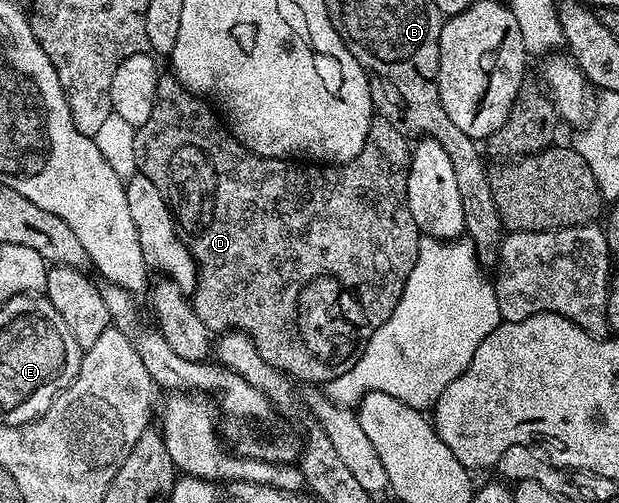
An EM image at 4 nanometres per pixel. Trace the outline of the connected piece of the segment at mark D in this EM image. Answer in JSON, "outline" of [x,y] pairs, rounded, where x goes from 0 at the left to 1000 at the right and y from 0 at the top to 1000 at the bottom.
{"outline":[[[276,143],[260,145],[252,159],[252,197],[249,199],[249,217],[242,223],[242,233],[236,239],[236,247],[218,252],[220,268],[216,270],[216,310],[220,312],[220,336],[225,344],[236,350],[236,358],[242,358],[242,366],[249,366],[249,374],[255,374],[255,382],[271,402],[271,416],[278,421],[278,431],[288,443],[288,455],[300,475],[304,499],[310,505],[310,515],[317,521],[317,575],[307,586],[307,598],[313,620],[320,628],[320,636],[326,636],[326,644],[333,644],[333,652],[344,660],[367,660],[372,656],[389,656],[397,668],[404,668],[404,676],[417,692],[417,700],[423,708],[423,716],[430,716],[438,728],[444,730],[467,753],[480,751],[485,759],[520,759],[532,763],[543,750],[553,748],[554,742],[564,740],[572,724],[582,712],[582,698],[588,694],[588,686],[598,676],[598,668],[609,656],[622,636],[637,620],[637,612],[643,604],[643,596],[653,579],[656,557],[662,549],[662,541],[669,533],[669,525],[675,517],[675,501],[679,499],[680,461],[675,445],[669,445],[669,429],[662,429],[662,406],[659,404],[659,344],[662,342],[662,326],[666,324],[666,290],[656,272],[654,260],[645,249],[640,250],[627,235],[603,233],[598,247],[598,262],[591,270],[591,286],[585,294],[585,302],[572,318],[554,326],[486,326],[478,318],[462,314],[425,314],[420,306],[412,306],[407,298],[396,294],[386,278],[378,272],[365,256],[363,245],[352,233],[351,221],[334,211],[328,193],[309,187],[305,179],[284,157],[284,149]]]}

